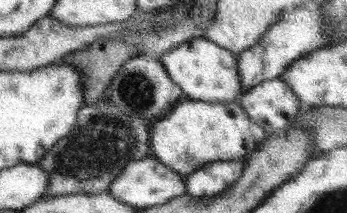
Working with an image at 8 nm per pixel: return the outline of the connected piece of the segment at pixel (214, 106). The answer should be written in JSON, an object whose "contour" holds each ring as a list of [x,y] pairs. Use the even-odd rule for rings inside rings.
{"contour":[[[191,100],[176,104],[169,114],[154,124],[150,133],[150,156],[176,169],[183,177],[214,161],[242,161],[244,158],[247,161],[268,136],[238,101]]]}

